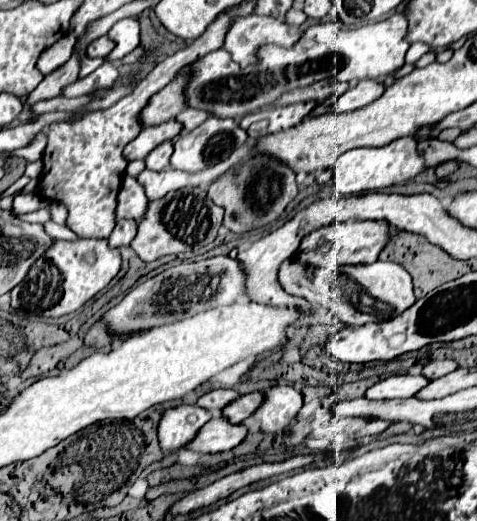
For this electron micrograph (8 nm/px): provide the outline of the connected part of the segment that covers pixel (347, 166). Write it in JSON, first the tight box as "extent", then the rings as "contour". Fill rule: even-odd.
{"extent":[334,136,424,196],"contour":[[[406,136],[402,140],[394,140],[386,148],[356,148],[342,154],[334,166],[334,190],[340,196],[358,196],[364,192],[376,192],[398,182],[410,180],[424,170],[424,160],[416,150],[416,140]]]}

